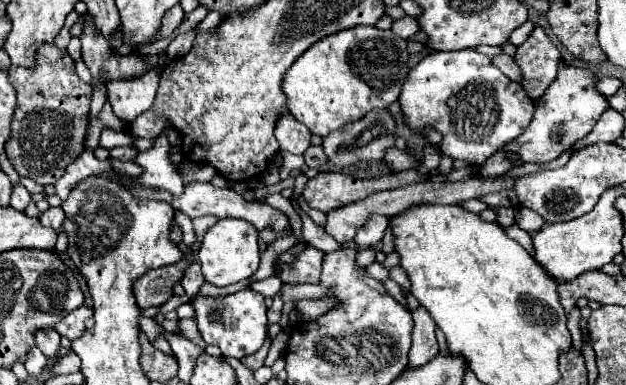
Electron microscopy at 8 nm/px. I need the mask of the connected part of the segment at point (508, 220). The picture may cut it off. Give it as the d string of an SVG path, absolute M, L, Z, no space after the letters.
M490 207L493 211L495 211L498 217L498 223L500 223L503 227L509 227L515 224L514 218L514 209L511 207Z

